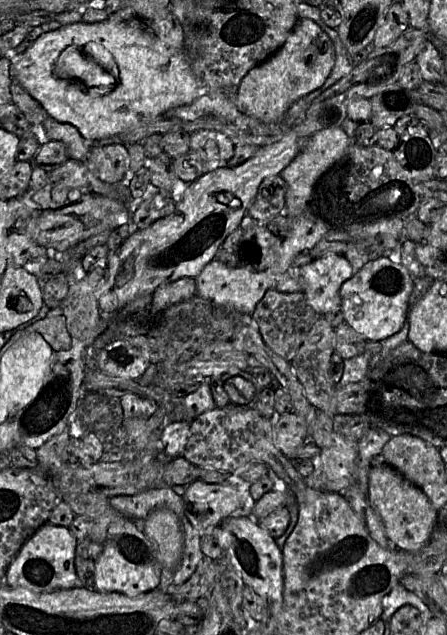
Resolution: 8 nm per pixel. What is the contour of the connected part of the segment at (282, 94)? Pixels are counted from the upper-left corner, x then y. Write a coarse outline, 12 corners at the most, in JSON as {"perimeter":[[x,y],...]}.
{"perimeter":[[299,19],[234,92],[238,109],[281,119],[330,75],[335,50]]}

